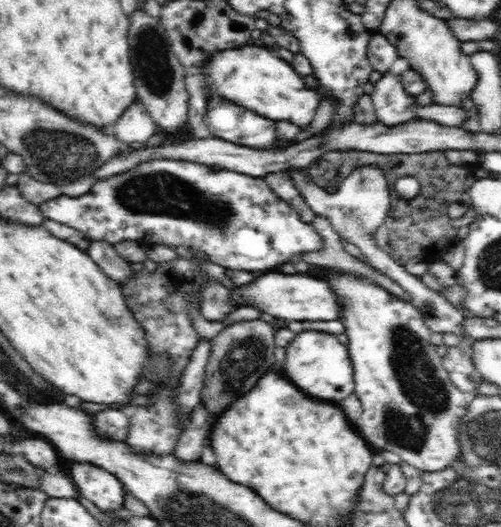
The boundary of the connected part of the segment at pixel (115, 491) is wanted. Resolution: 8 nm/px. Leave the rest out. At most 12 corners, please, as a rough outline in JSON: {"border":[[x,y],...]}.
{"border":[[75,463],[76,489],[101,511],[124,507],[121,481],[102,467]]}

